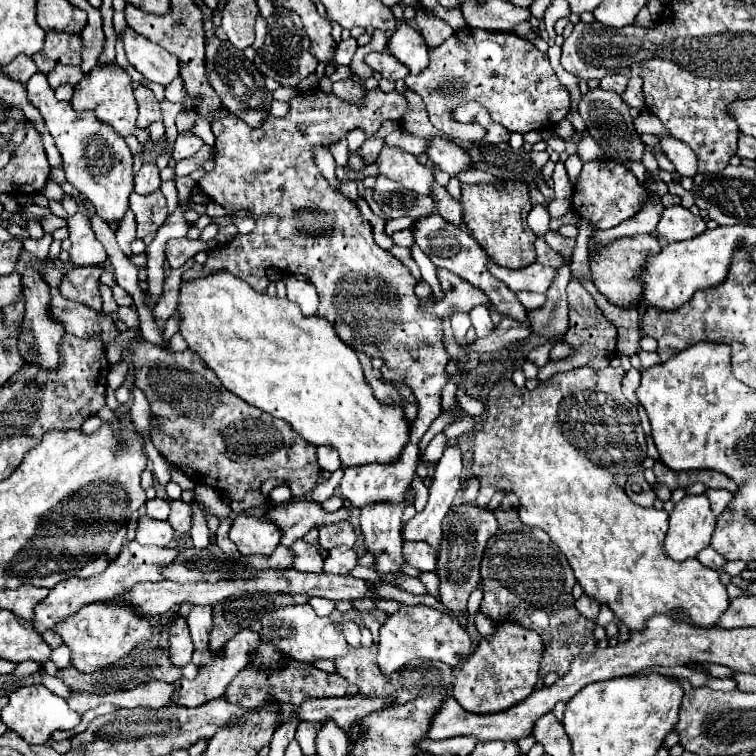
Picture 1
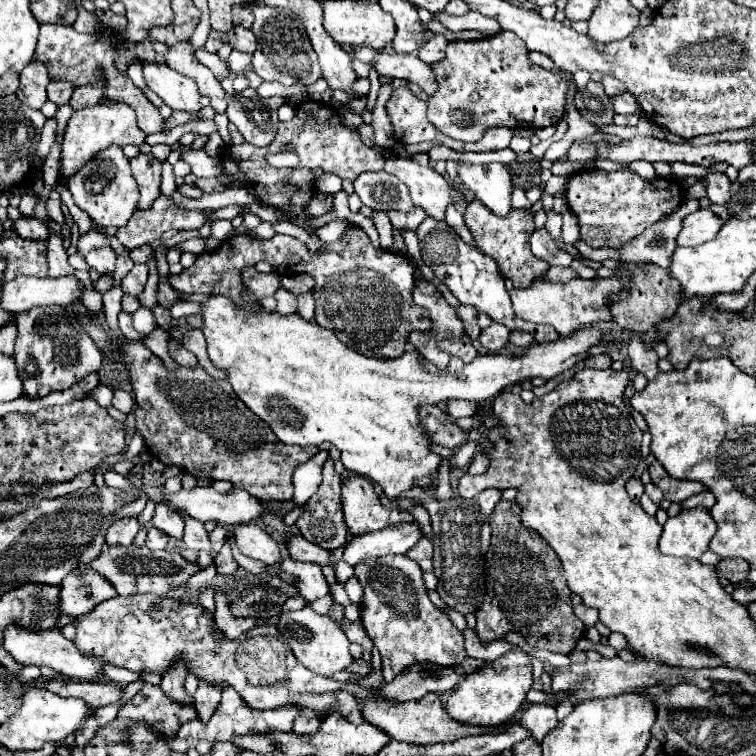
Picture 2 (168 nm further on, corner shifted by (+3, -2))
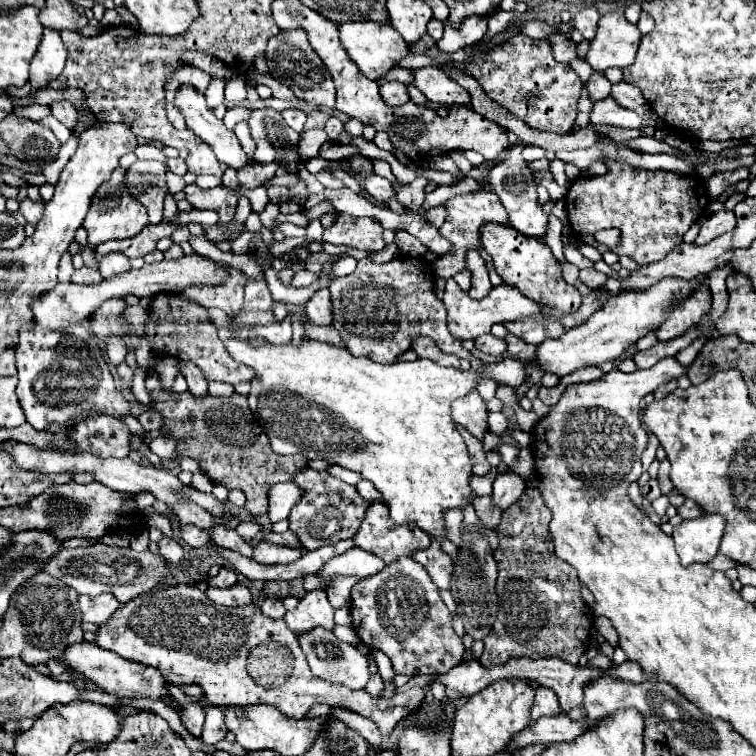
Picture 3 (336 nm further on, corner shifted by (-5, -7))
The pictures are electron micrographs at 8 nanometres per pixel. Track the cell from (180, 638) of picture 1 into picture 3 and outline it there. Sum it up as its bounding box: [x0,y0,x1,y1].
[181,703,205,737]

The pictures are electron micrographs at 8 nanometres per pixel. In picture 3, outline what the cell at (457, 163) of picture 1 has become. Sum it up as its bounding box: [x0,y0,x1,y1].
[489,139,549,237]

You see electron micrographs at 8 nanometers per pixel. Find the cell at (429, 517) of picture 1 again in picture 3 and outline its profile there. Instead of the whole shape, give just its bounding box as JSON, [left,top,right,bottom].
[317,547,385,591]

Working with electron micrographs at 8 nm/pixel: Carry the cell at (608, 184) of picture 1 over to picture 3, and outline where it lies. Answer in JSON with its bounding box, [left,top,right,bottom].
[565,161,709,265]

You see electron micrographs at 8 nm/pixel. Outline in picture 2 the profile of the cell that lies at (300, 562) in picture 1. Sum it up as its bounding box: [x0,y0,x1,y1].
[279,556,329,604]

